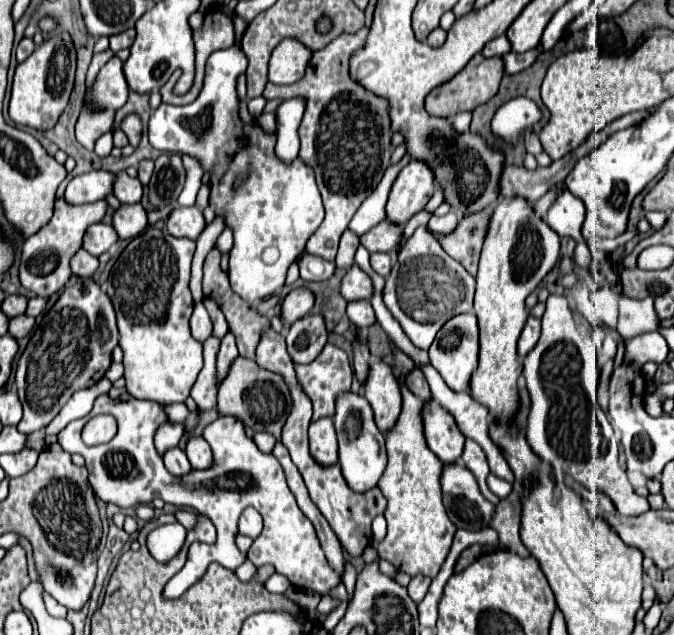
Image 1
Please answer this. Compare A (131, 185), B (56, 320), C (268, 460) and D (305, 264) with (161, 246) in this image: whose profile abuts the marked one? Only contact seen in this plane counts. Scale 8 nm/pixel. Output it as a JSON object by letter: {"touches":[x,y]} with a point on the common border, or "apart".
{"A":"apart","B":{"touches":[114,312]},"C":{"touches":[145,398]},"D":"apart"}

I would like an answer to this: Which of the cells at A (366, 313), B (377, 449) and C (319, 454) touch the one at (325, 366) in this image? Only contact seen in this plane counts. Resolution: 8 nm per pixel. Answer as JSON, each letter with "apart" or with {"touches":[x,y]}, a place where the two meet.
{"A":"apart","B":{"touches":[335,400]},"C":{"touches":[322,417]}}

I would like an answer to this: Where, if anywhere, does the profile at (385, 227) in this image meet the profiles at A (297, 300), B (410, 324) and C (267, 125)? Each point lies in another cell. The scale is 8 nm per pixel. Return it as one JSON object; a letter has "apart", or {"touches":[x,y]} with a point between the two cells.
{"A":"apart","B":{"touches":[400,249]},"C":"apart"}

